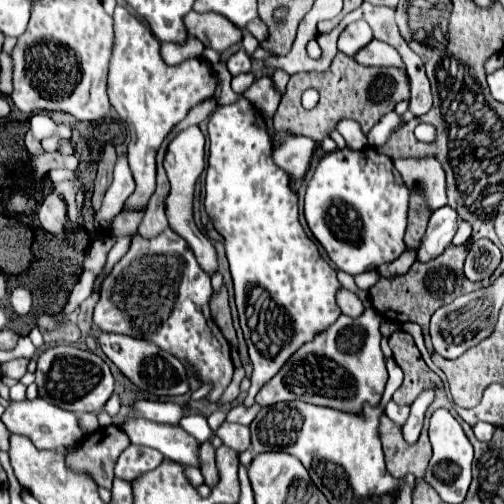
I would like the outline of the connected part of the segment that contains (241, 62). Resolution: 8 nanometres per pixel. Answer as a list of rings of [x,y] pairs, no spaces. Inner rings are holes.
[[[239,50],[239,52],[235,52],[235,54],[227,60],[227,68],[229,68],[229,72],[231,72],[233,76],[237,76],[237,74],[241,74],[241,72],[249,72],[249,70],[251,70],[251,58],[249,58],[243,50]]]

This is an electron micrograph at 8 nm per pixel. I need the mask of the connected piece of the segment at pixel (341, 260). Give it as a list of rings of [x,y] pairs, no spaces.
[[[365,146],[363,150],[333,150],[323,156],[307,184],[305,194],[305,218],[313,236],[321,242],[325,252],[337,270],[343,270],[351,276],[375,270],[381,264],[393,262],[405,250],[403,234],[407,228],[407,212],[409,212],[409,188],[405,186],[401,174],[395,170],[393,160],[385,154],[379,154],[377,148]]]

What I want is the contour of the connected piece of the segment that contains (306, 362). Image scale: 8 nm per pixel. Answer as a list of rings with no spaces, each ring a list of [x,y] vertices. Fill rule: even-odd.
[[[363,312],[359,318],[341,314],[327,330],[305,342],[295,356],[257,392],[255,402],[271,406],[287,400],[303,400],[319,406],[339,408],[343,412],[359,412],[363,402],[377,404],[387,382],[385,356],[381,352],[381,316],[379,312]]]

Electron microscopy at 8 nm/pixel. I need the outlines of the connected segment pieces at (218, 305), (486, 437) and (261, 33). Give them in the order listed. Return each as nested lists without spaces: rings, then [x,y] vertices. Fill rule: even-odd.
[[[225,288],[219,294],[213,294],[213,298],[211,298],[211,314],[213,314],[215,322],[219,324],[221,332],[225,334],[225,338],[235,348],[237,346],[237,338],[235,338],[235,328],[233,328],[233,320],[231,320],[231,310],[229,310],[229,300],[227,300],[227,290]]]
[[[479,422],[473,426],[473,432],[475,436],[481,440],[481,442],[489,442],[493,438],[493,432],[495,432],[495,426],[493,424],[487,424],[487,422]]]
[[[259,17],[250,22],[246,29],[248,32],[251,32],[259,42],[266,40],[269,34],[267,26]]]

